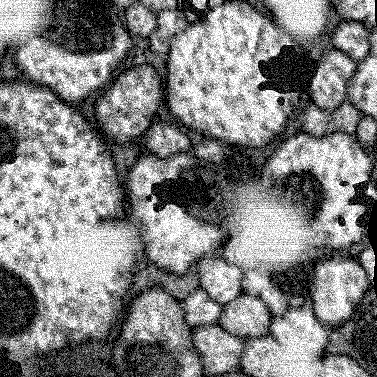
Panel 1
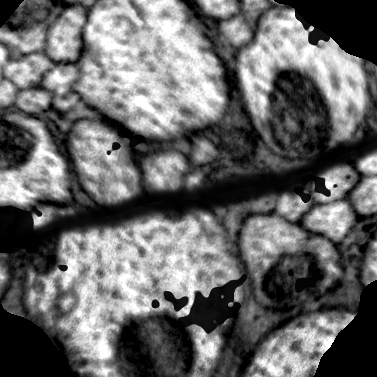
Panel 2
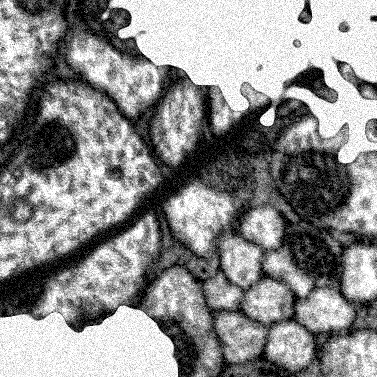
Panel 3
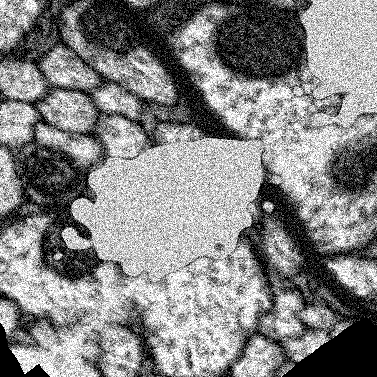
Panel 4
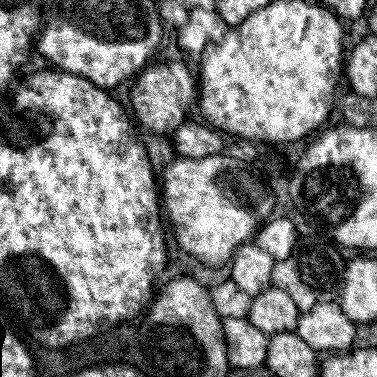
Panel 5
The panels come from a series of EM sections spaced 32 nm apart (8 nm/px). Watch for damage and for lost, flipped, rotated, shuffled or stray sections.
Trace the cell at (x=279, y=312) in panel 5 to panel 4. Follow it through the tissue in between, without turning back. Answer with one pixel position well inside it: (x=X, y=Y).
(x=64, y=111)

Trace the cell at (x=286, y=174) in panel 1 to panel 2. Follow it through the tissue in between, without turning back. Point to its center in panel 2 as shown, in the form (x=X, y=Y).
(x=301, y=82)

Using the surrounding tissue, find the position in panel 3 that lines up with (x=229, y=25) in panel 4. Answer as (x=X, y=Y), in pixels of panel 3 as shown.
(x=26, y=301)

